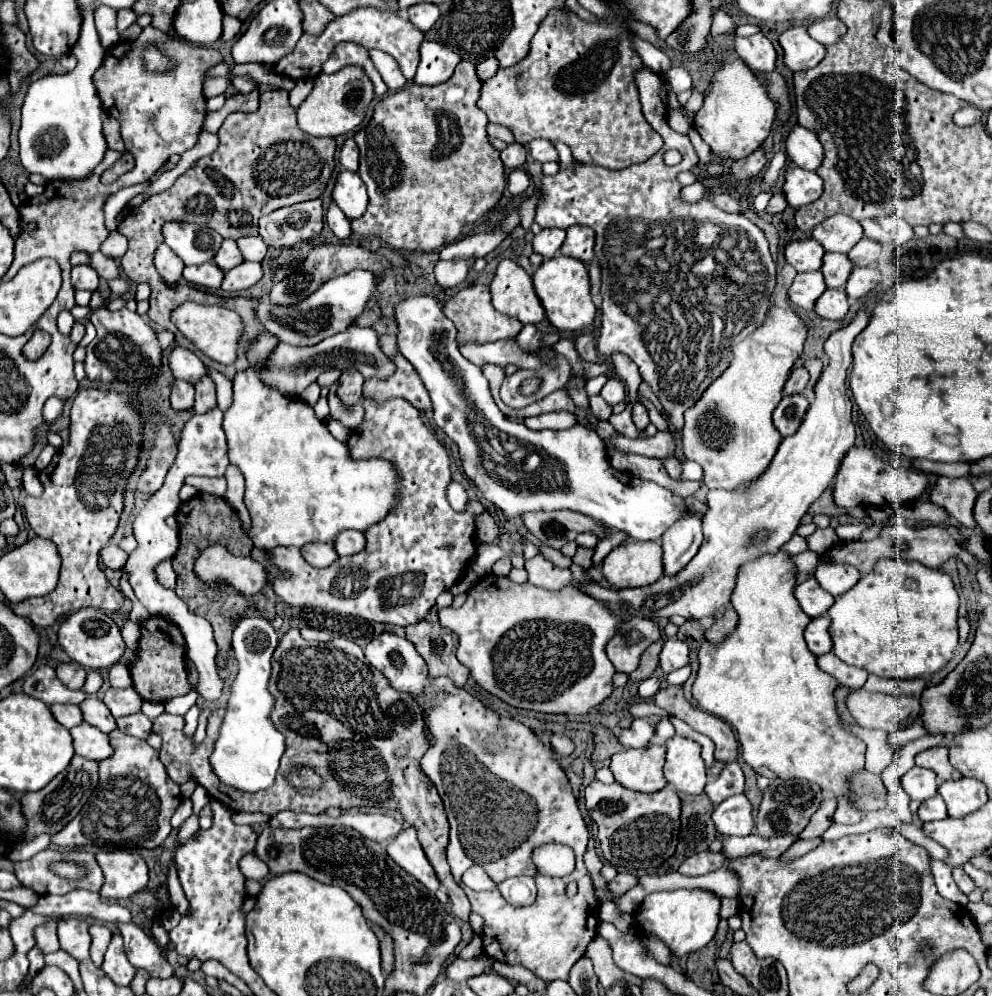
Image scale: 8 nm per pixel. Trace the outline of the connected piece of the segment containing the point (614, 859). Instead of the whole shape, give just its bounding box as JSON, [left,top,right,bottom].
[584,779,680,871]

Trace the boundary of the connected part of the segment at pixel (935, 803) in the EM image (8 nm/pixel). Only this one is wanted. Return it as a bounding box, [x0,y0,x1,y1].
[918,795,948,823]

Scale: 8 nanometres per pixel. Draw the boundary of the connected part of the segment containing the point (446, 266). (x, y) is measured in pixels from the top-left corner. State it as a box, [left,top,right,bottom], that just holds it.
[434,259,468,287]

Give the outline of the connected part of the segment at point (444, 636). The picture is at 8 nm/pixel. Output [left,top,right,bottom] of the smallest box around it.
[406,609,470,687]

